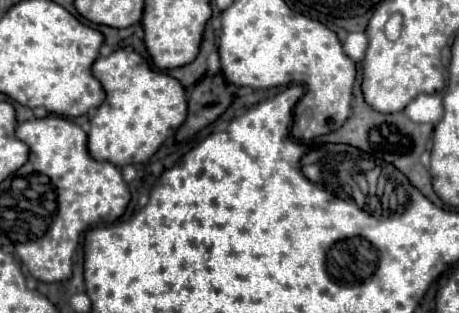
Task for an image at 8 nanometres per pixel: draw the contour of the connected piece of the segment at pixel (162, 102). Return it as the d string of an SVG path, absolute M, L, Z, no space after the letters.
M117 49L109 57L99 57L93 63L93 75L107 93L107 99L91 119L89 131L89 153L97 161L109 161L117 167L145 163L187 119L183 85L171 75L153 69L133 49Z

